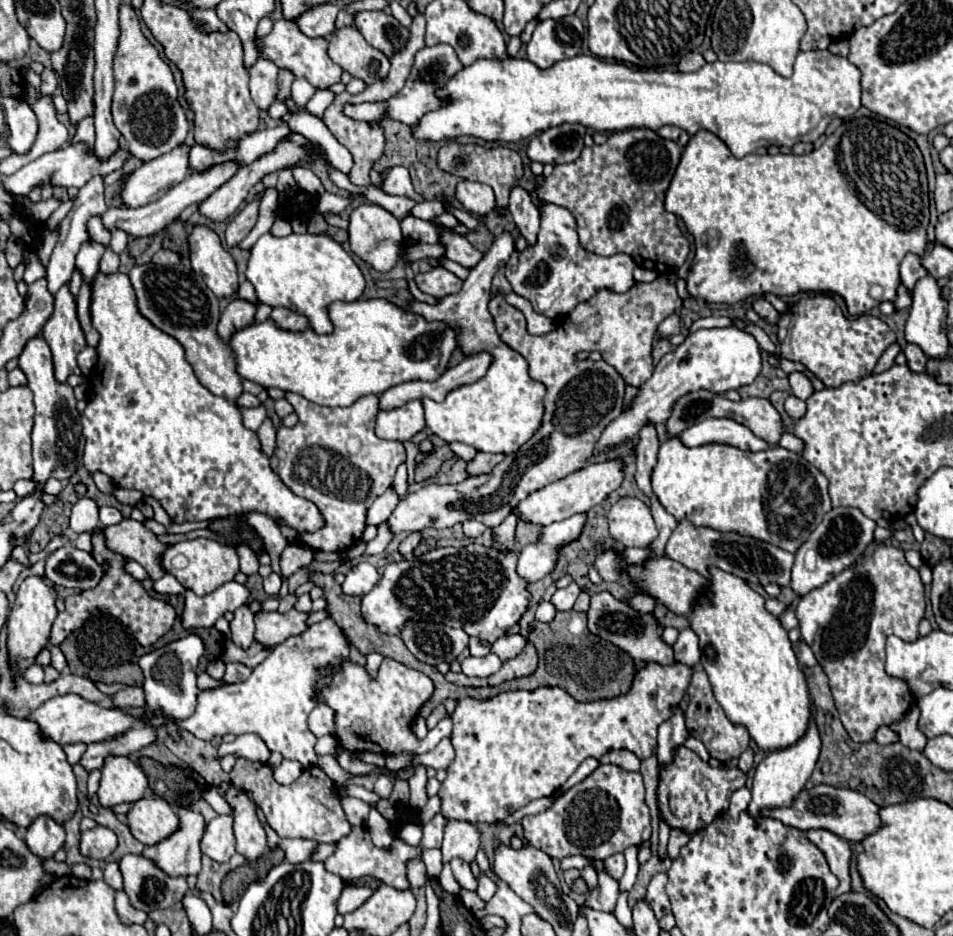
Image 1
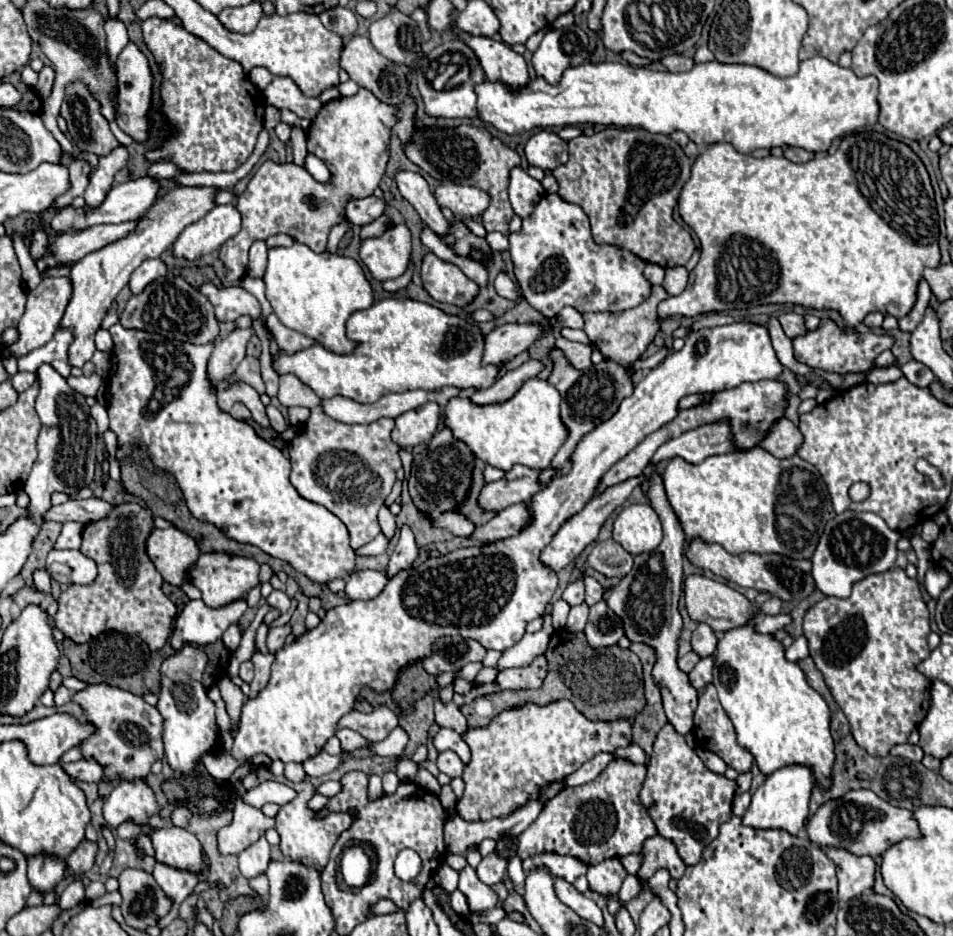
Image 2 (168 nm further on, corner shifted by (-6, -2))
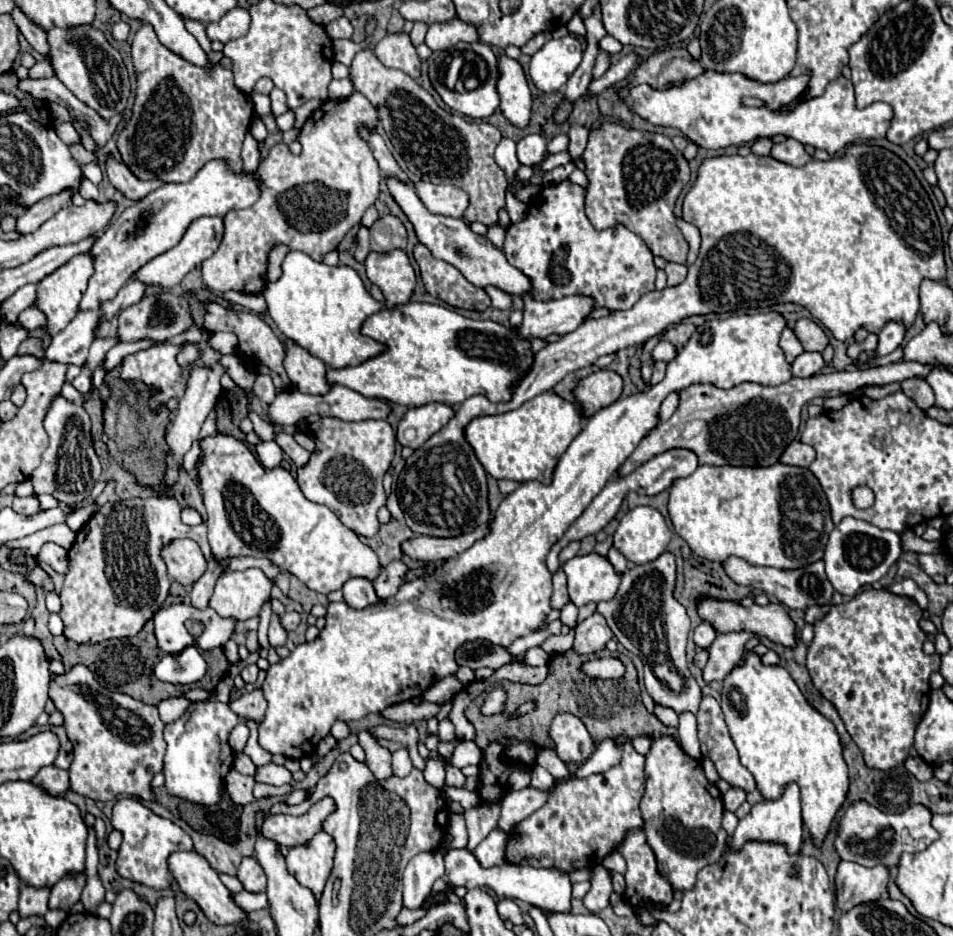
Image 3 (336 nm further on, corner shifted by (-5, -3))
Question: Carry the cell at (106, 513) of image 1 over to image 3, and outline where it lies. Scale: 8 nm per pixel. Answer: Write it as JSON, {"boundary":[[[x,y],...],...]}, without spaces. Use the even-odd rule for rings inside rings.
{"boundary":[[[15,497],[13,511],[23,513],[23,515],[33,515],[33,513],[39,513],[41,507],[39,507],[39,501],[35,497]]]}

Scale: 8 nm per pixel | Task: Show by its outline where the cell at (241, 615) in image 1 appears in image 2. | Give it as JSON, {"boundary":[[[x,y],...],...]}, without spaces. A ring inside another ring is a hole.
{"boundary":[[[258,648],[254,650],[250,662],[254,664],[254,680],[250,682],[250,696],[254,696],[258,690],[262,690],[266,684],[268,684],[268,678],[270,678],[270,664],[272,664],[272,656],[266,656],[262,654]]]}

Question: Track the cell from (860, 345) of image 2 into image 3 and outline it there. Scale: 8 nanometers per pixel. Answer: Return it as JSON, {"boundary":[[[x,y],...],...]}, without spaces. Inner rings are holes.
{"boundary":[[[803,353],[793,361],[793,377],[813,377],[823,369],[825,361],[819,353]]]}

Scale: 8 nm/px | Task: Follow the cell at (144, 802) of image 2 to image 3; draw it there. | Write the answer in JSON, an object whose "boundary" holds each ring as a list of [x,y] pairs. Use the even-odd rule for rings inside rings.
{"boundary":[[[119,799],[115,803],[111,825],[123,835],[119,857],[115,861],[117,873],[125,879],[141,883],[145,887],[153,887],[157,891],[169,889],[175,883],[175,879],[167,867],[167,859],[175,851],[193,851],[191,837],[173,821],[157,817],[151,809],[147,809],[135,799]]]}

